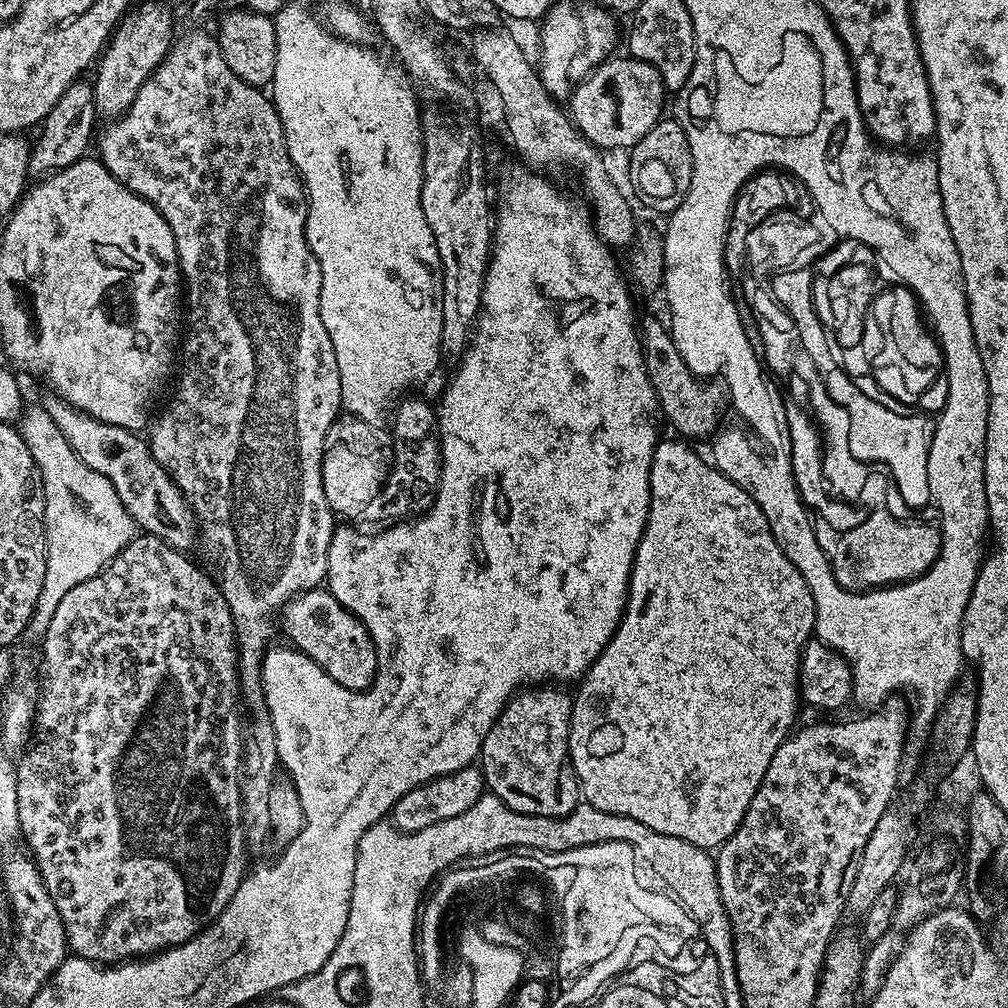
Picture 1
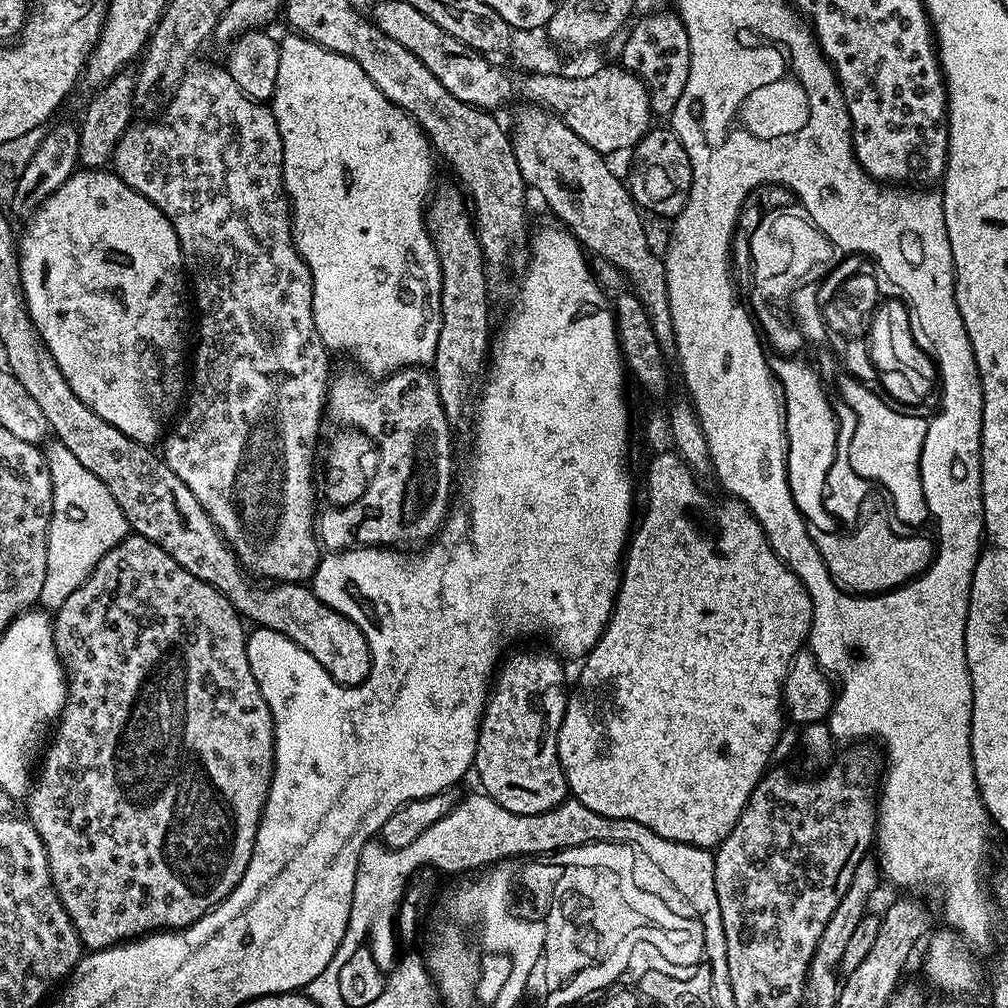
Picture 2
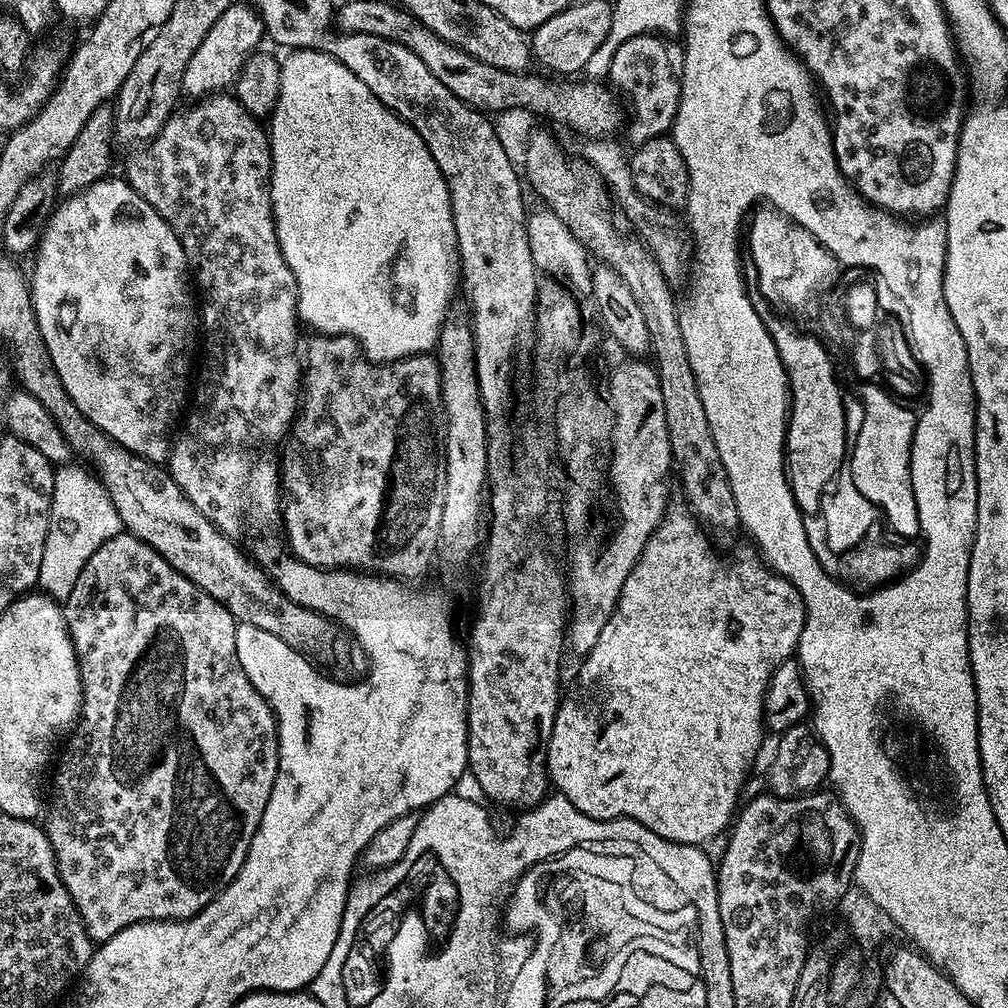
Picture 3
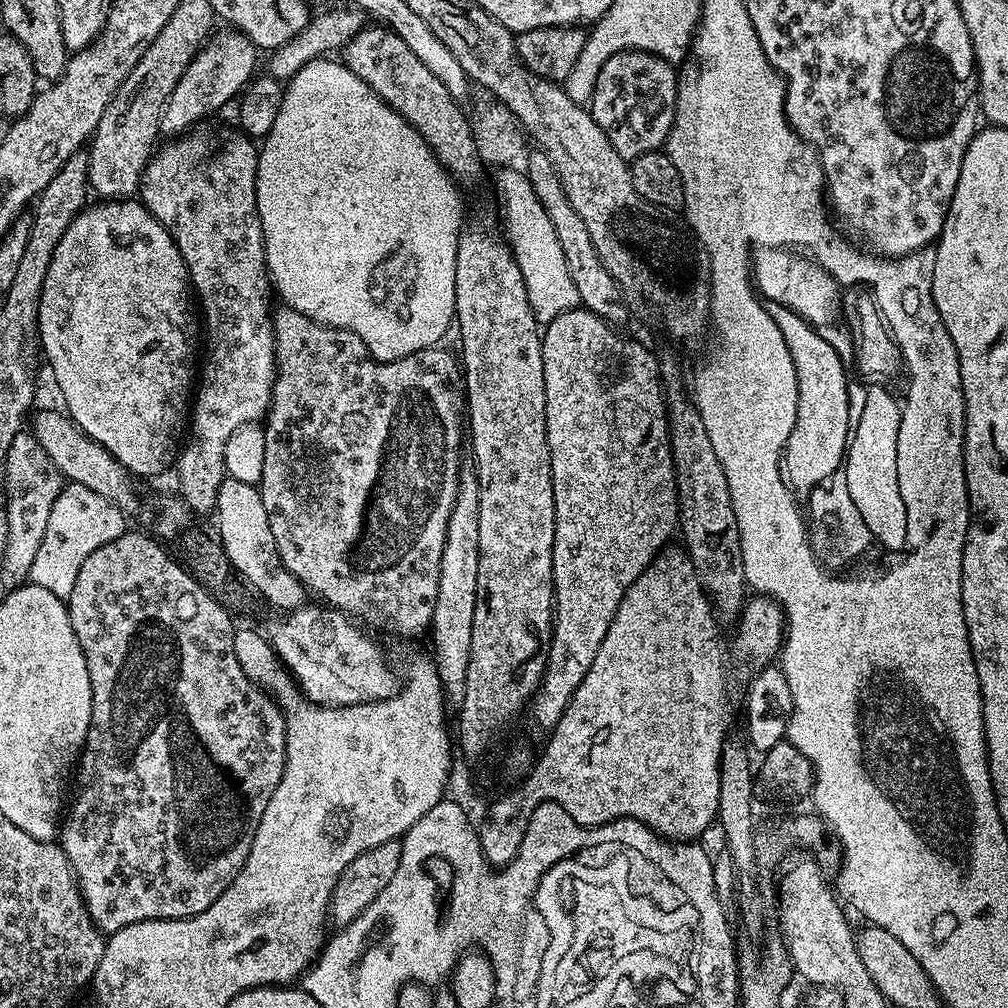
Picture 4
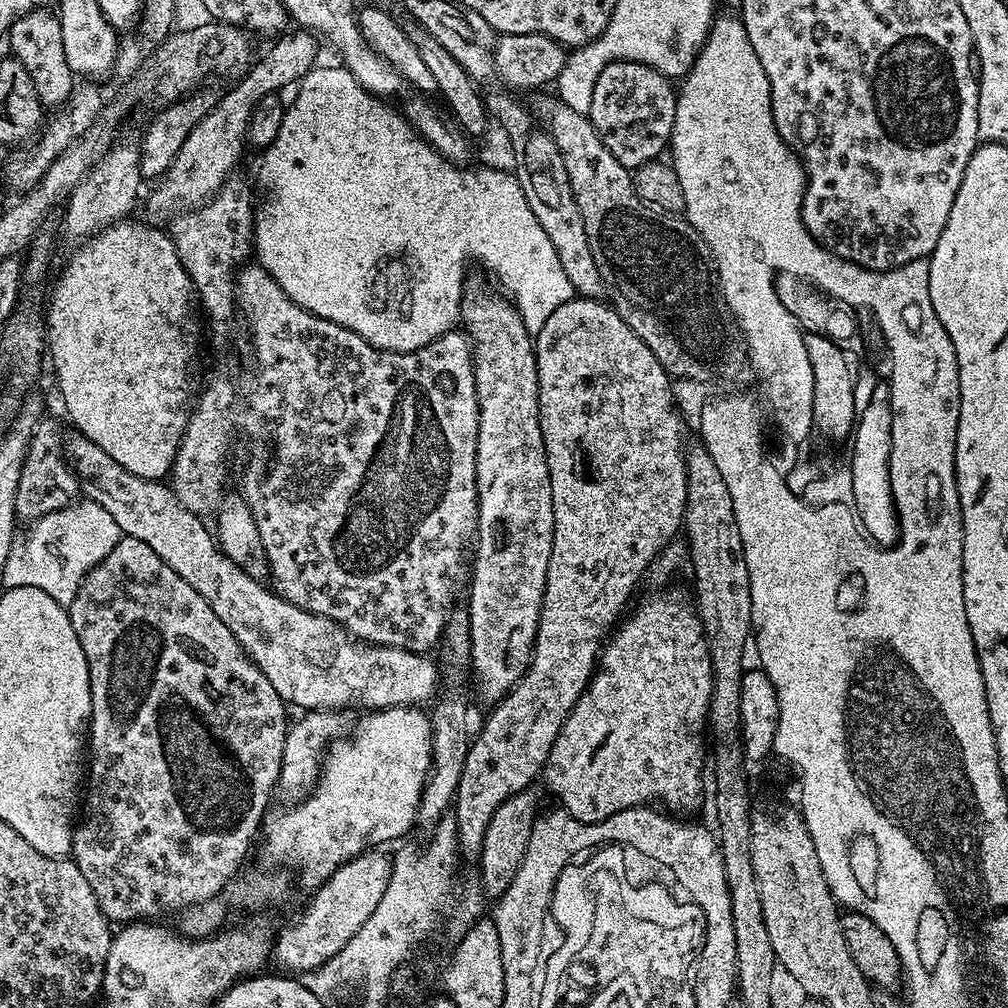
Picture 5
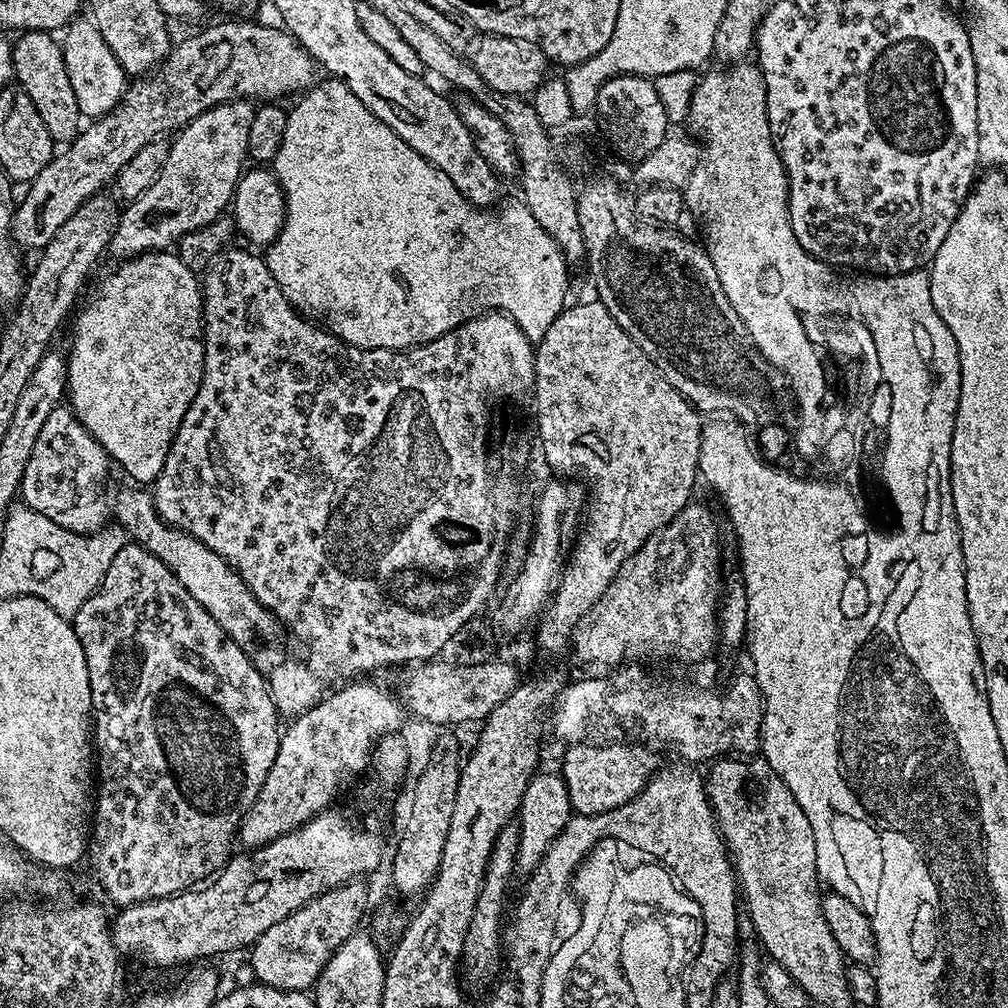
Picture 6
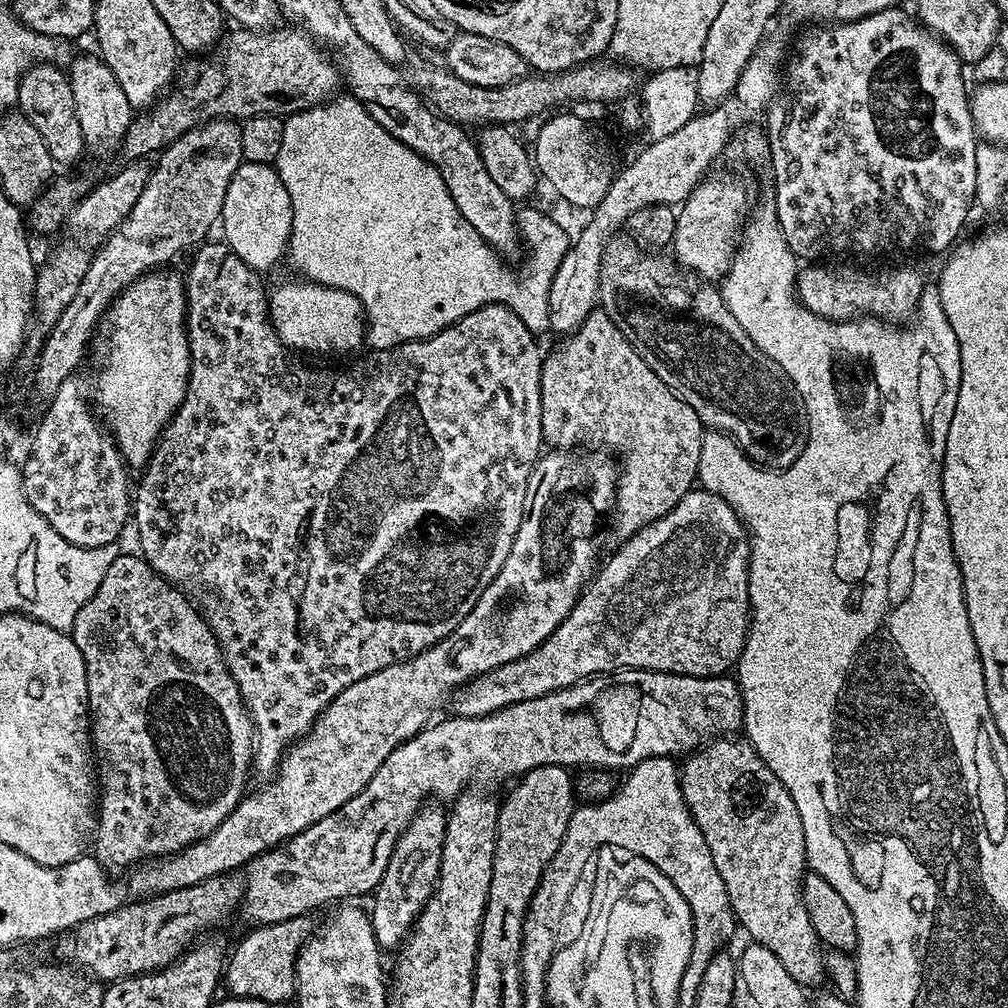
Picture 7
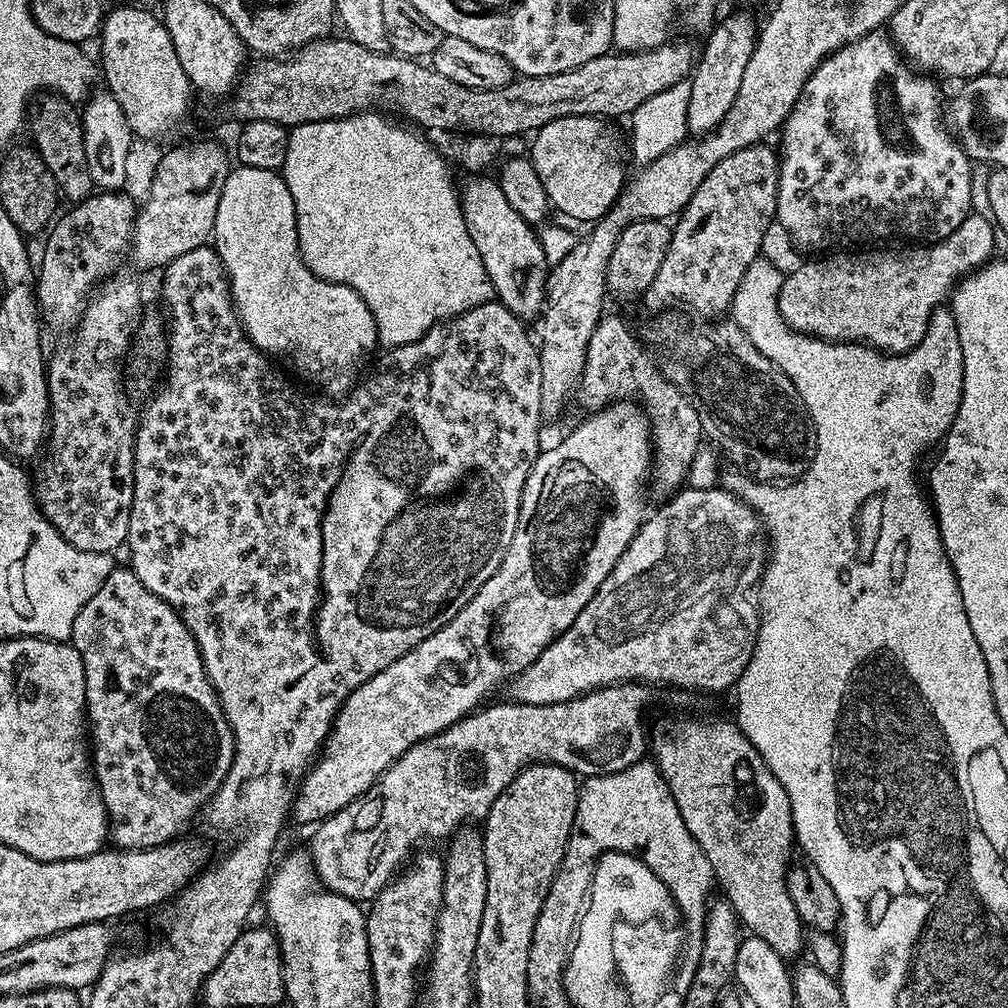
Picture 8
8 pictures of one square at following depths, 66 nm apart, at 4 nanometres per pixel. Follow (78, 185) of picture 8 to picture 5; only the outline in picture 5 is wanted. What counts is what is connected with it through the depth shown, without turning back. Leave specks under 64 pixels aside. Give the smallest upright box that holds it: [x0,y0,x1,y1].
[6,10,74,110]

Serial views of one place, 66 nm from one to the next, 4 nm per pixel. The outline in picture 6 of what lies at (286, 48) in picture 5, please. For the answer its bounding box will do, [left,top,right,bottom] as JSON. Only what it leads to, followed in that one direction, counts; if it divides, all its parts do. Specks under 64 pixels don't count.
[108,99,256,258]

